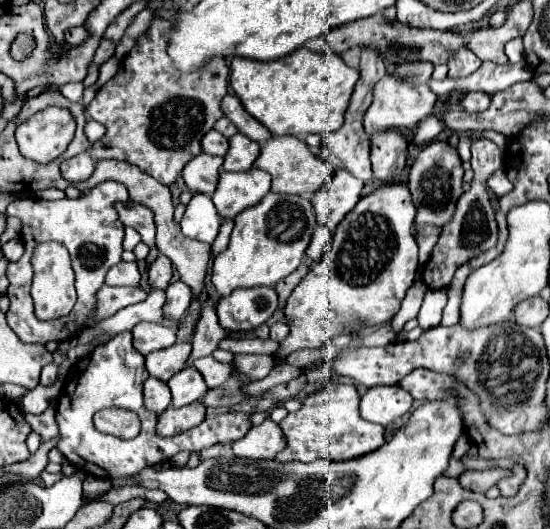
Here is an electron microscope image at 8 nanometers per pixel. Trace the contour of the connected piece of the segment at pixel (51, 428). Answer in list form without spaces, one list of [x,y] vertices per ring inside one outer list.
[[[17,402],[17,404],[19,404],[19,410],[21,410],[23,418],[31,424],[33,431],[41,434],[41,440],[43,440],[43,442],[45,442],[45,440],[51,440],[51,438],[55,438],[55,436],[59,434],[59,428],[57,428],[57,422],[55,422],[56,408],[54,405],[49,404],[42,415],[35,416],[33,414],[27,414],[27,412],[23,410],[23,406],[21,406],[21,402]]]

